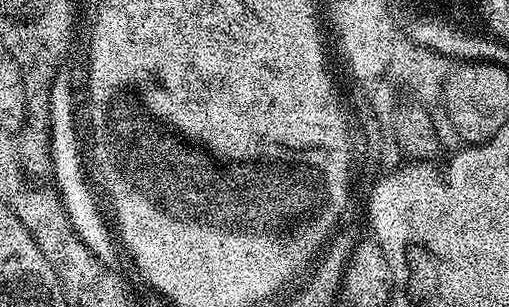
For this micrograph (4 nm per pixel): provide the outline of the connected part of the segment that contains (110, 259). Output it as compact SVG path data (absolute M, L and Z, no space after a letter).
M66 67L61 68L51 90L51 129L49 137L51 139L52 179L60 194L60 199L63 201L64 208L67 210L67 215L70 217L71 227L78 233L79 239L107 268L116 271L120 269L120 255L116 247L117 240L113 230L111 233L108 229L98 209L86 177L82 147L76 127L74 87L68 70L69 68Z

